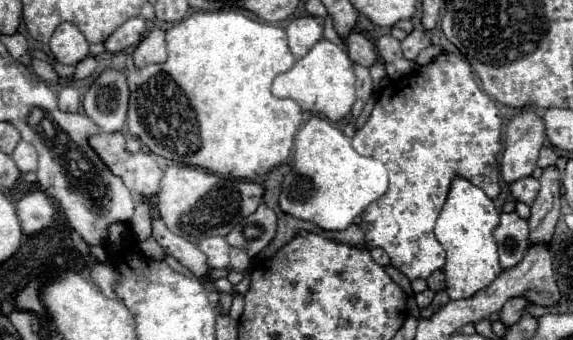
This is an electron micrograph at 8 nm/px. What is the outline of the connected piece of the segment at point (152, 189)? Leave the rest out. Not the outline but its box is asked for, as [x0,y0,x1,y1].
[89,132,163,196]

